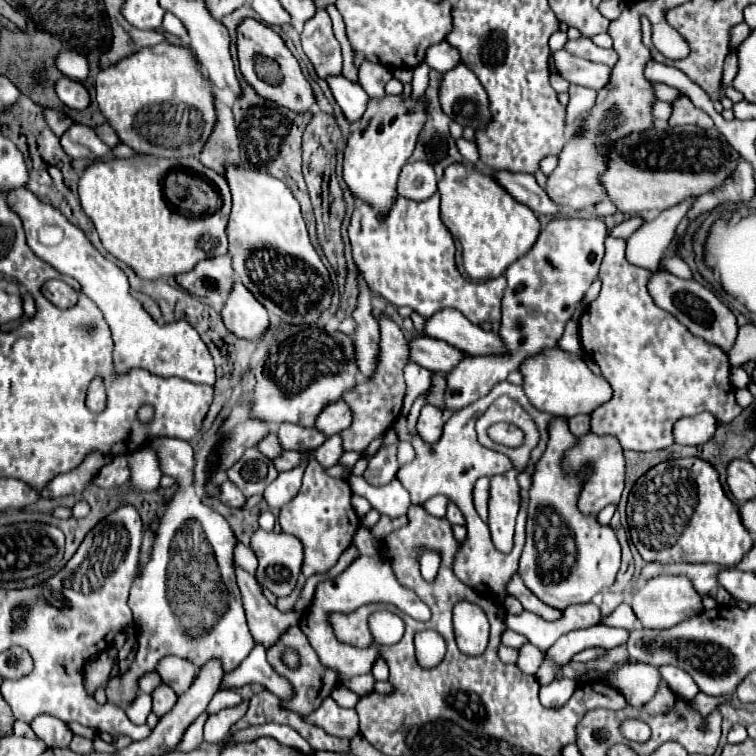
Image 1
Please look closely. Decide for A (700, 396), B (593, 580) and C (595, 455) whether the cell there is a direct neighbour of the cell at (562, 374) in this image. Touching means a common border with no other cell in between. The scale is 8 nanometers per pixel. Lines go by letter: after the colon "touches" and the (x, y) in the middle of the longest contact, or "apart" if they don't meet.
A: touches (611, 393)
B: touches (561, 416)
C: apart

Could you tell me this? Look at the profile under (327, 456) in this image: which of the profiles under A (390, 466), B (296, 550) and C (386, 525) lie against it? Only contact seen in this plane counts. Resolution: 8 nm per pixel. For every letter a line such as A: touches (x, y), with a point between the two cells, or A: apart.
A: apart
B: apart
C: apart

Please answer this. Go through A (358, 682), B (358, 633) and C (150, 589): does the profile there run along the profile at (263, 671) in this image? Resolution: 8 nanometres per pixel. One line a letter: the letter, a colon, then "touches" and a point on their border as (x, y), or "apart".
A: apart
B: apart
C: touches (241, 661)

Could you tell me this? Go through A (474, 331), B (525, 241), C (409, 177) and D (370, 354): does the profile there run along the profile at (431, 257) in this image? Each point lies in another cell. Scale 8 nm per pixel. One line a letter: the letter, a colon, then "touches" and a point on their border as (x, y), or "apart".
A: touches (458, 311)
B: touches (441, 219)
C: touches (417, 199)
D: touches (367, 286)

